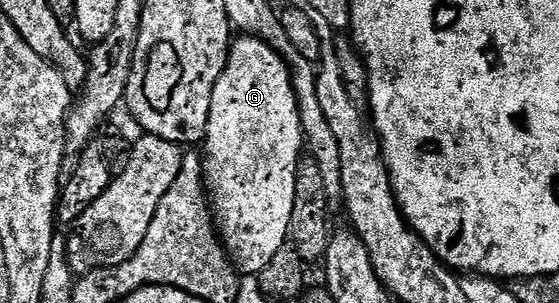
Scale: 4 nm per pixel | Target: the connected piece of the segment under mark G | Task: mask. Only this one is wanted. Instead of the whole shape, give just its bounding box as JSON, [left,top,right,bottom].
[202,34,306,274]

